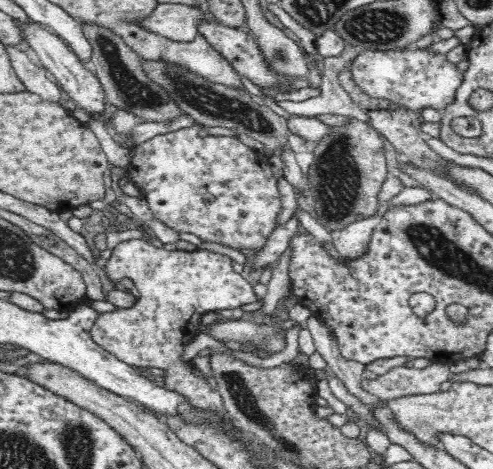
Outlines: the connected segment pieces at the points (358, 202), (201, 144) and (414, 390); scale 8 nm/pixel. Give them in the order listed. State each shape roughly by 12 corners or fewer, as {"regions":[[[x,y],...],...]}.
{"regions":[[[374,124],[312,150],[311,214],[334,235],[376,216],[388,177]],[[203,125],[131,150],[126,176],[175,232],[261,249],[278,177]],[[449,363],[398,367],[361,389],[378,399],[430,394],[450,380]]]}

